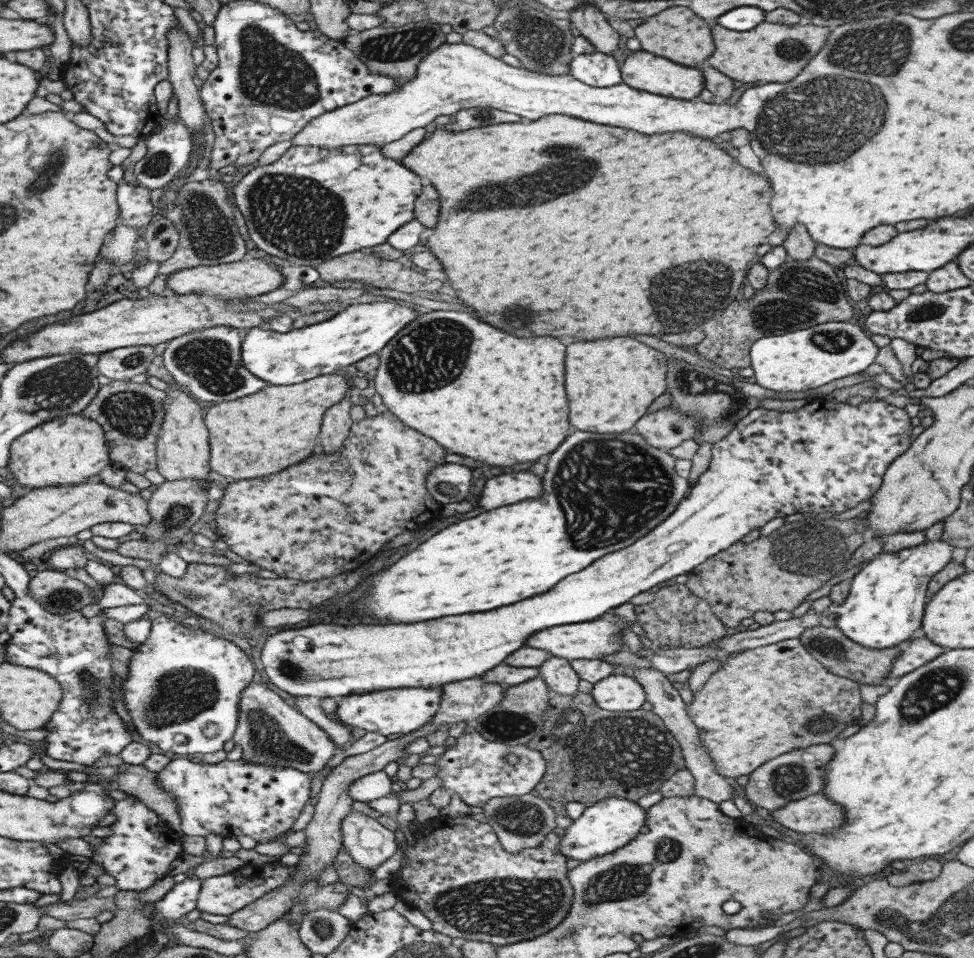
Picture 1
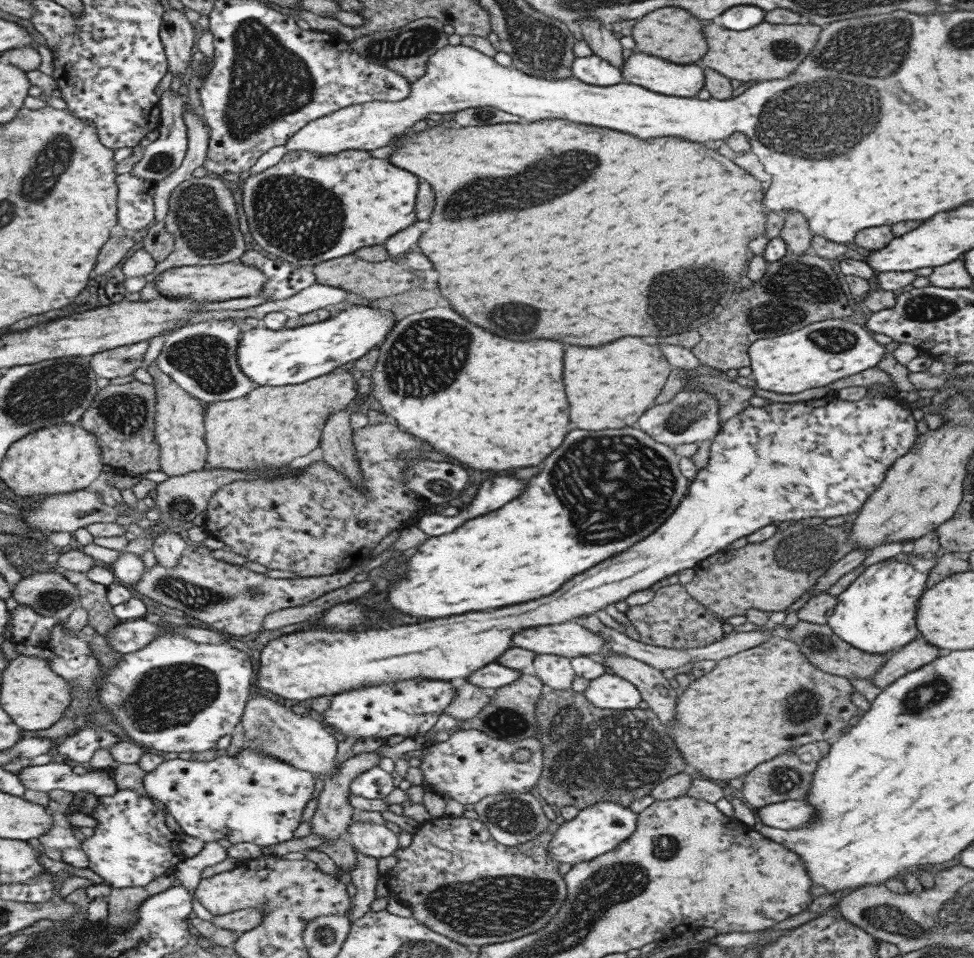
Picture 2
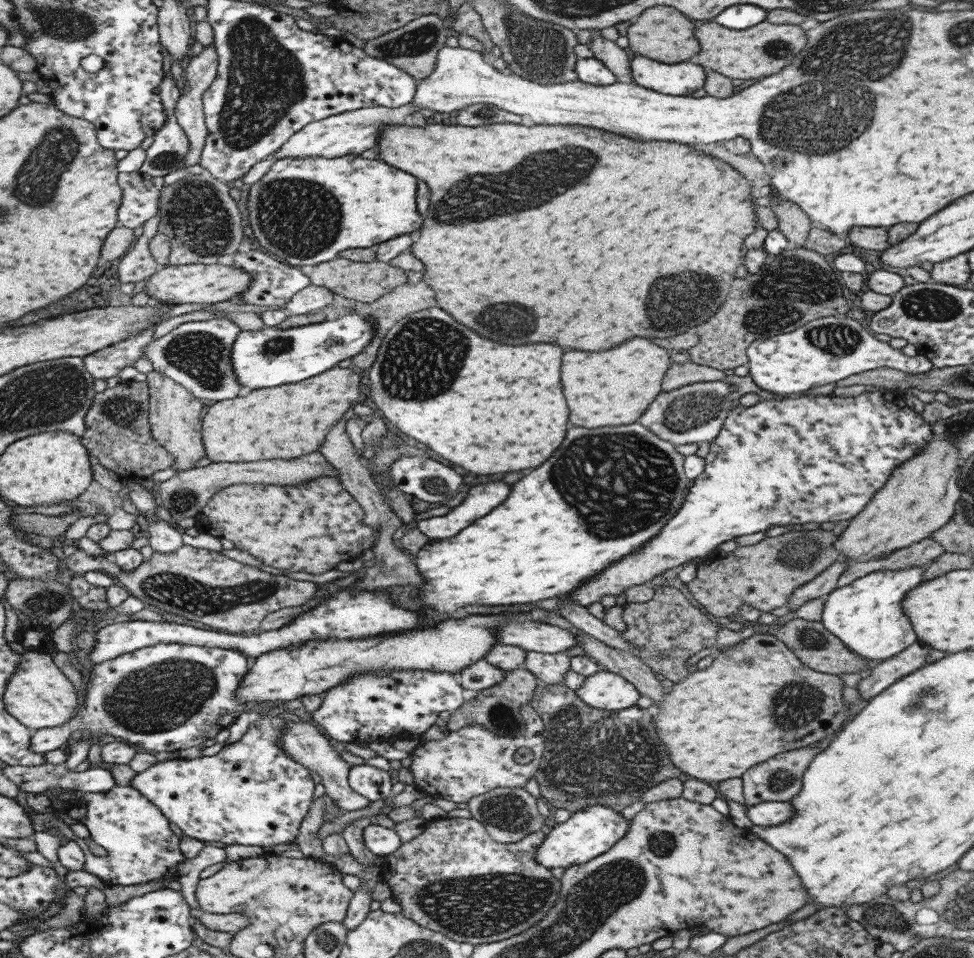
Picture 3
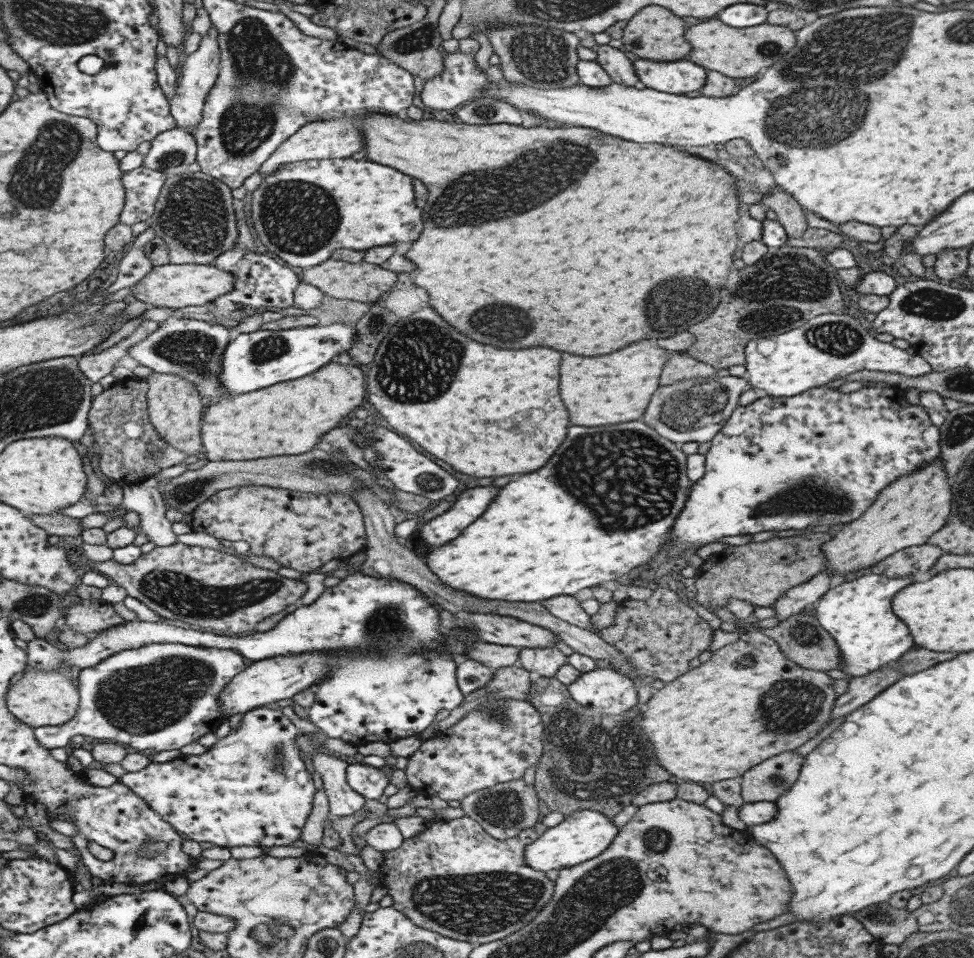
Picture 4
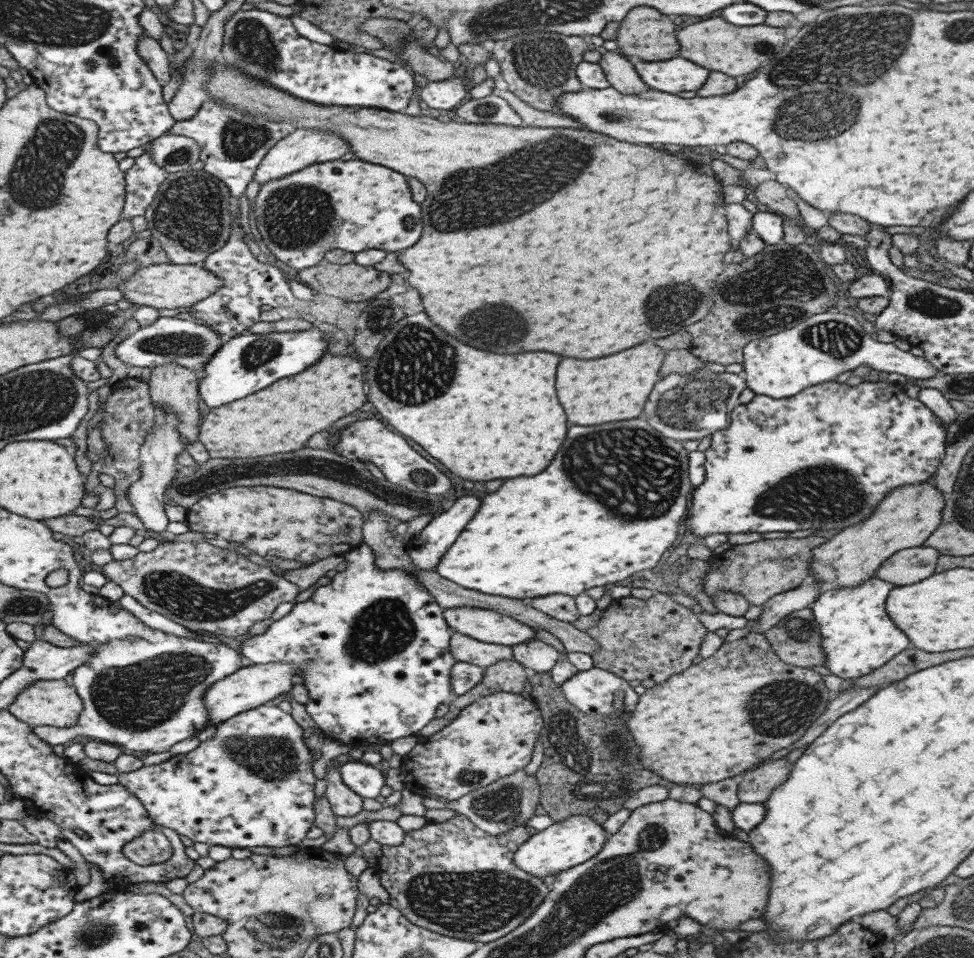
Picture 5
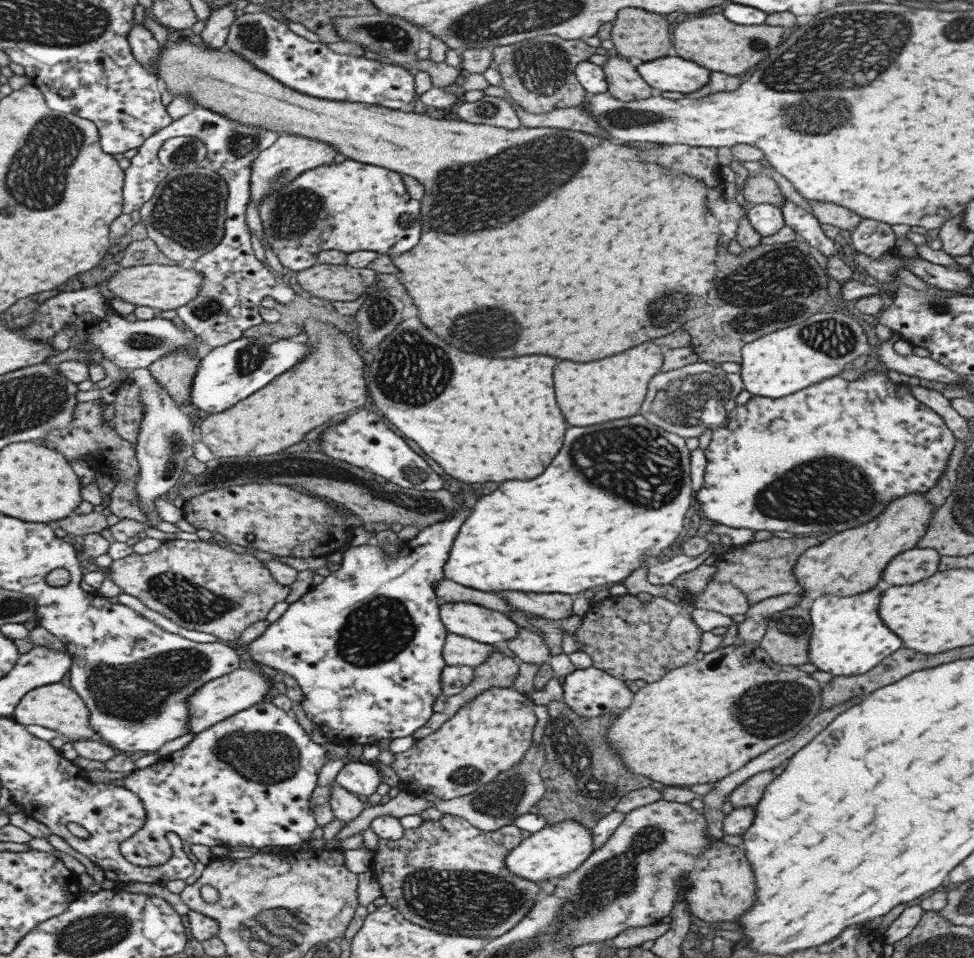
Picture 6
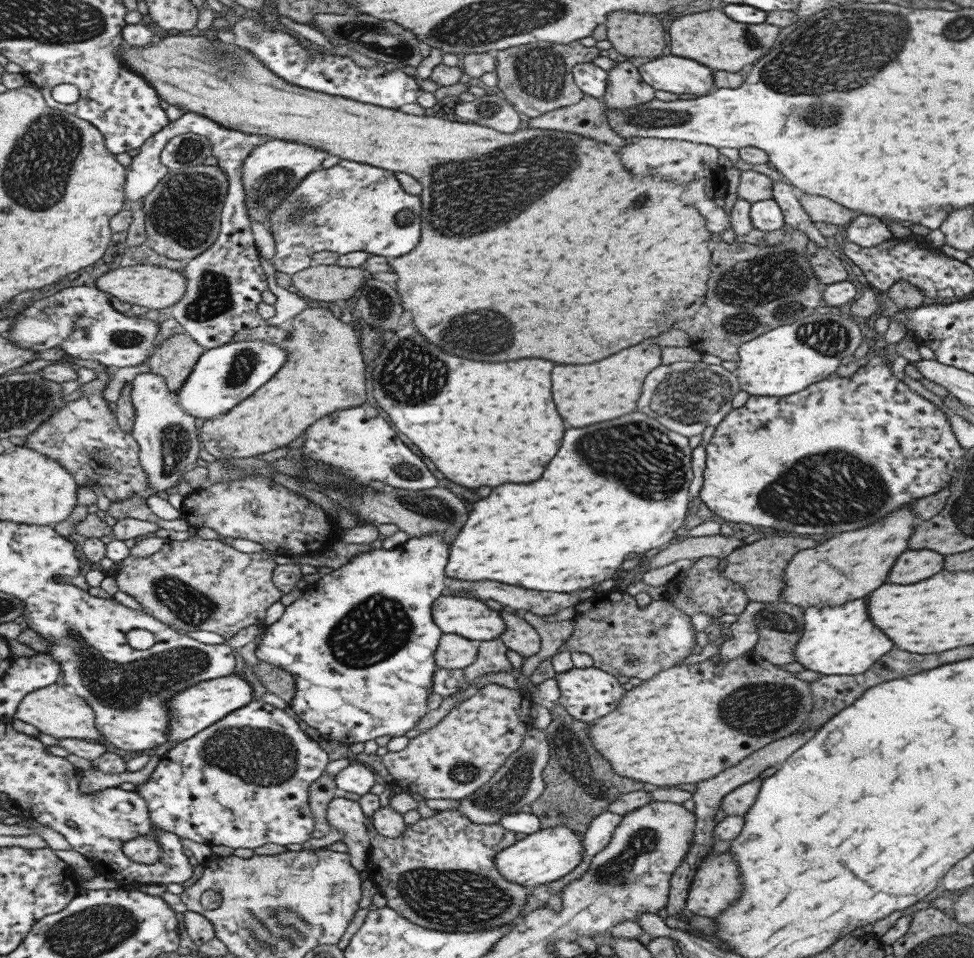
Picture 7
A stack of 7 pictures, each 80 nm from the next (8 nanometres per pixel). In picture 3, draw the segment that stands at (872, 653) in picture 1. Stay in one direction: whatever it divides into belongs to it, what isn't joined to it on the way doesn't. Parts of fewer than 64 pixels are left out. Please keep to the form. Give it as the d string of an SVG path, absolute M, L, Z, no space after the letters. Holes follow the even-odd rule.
M730 614L727 617L732 618L732 621L737 621L742 624L742 627L751 627L751 630L756 633L766 633L773 635L777 640L784 642L784 645L792 650L792 653L811 670L829 674L841 674L843 672L859 672L862 675L867 673L874 666L869 660L865 660L860 656L851 652L844 644L830 632L825 630L825 627L820 622L808 621L800 618L793 618L787 621L783 626L777 629L763 627L758 622L749 622L738 614Z

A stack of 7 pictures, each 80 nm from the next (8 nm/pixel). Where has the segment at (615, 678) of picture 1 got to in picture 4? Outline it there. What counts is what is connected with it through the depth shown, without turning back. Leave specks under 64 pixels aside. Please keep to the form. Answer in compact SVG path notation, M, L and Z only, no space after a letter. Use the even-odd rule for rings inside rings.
M595 668L589 672L580 673L573 684L567 686L569 696L581 706L602 714L617 715L632 708L638 708L637 688L629 677L613 670L613 668Z

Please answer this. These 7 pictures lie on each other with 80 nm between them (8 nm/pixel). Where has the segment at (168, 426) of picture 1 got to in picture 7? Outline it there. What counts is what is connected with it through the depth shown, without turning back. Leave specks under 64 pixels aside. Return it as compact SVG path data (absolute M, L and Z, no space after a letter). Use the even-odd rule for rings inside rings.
M187 333L172 334L150 352L149 370L163 377L168 391L175 396L203 351Z

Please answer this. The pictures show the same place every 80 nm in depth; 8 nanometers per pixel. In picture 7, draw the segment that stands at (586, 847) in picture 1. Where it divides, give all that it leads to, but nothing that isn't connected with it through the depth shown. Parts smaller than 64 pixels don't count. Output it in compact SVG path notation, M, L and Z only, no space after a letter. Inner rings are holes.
M566 826L539 829L525 838L515 841L507 848L502 848L495 854L493 861L495 870L510 883L521 887L533 888L544 885L571 872L582 855L581 835L569 830Z

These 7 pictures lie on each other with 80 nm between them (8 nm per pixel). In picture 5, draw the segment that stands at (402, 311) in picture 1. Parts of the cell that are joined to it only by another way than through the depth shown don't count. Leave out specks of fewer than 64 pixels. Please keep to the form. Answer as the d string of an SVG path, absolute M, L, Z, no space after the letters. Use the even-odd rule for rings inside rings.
M314 326L297 332L243 332L231 337L205 363L204 375L198 379L198 400L208 409L221 407L245 398L269 384L304 371L327 351L327 338Z

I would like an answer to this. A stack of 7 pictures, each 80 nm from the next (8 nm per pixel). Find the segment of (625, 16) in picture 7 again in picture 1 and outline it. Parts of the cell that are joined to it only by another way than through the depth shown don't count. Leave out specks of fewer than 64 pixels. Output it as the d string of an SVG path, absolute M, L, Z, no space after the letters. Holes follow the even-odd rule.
M665 8L638 24L633 30L633 35L639 41L641 50L691 68L713 52L709 26L711 24L707 20L693 16L693 12L687 8Z

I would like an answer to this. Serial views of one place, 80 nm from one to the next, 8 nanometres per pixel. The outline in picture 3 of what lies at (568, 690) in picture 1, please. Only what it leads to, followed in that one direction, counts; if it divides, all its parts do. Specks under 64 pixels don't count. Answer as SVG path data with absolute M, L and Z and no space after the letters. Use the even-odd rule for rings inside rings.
M525 651L522 662L525 670L528 670L537 680L545 684L563 684L563 675L569 669L569 656L565 653L542 653Z

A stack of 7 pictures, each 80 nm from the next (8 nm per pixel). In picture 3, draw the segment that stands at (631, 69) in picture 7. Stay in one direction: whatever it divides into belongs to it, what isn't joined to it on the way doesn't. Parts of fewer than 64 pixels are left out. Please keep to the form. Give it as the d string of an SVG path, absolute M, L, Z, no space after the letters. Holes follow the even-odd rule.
M591 29L590 33L591 41L587 46L592 52L592 58L607 67L616 76L617 80L632 82L629 60L627 60L627 54L623 49L617 47L613 41L600 37L599 30Z

